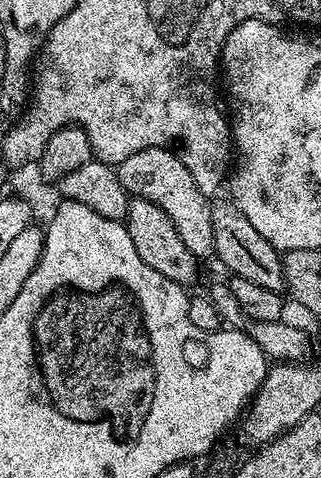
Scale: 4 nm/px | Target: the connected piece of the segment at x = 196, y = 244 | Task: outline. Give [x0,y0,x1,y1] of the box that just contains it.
[115,148,216,258]

